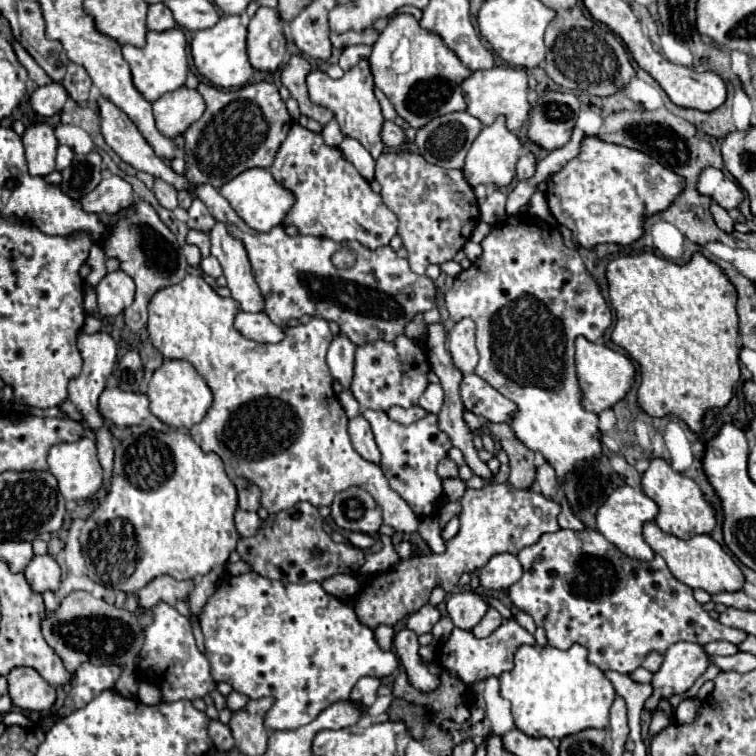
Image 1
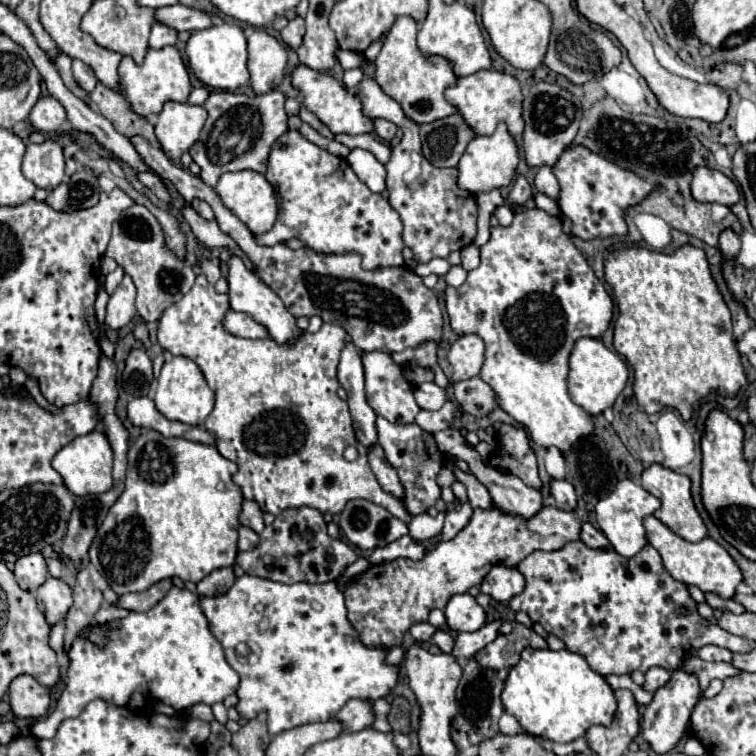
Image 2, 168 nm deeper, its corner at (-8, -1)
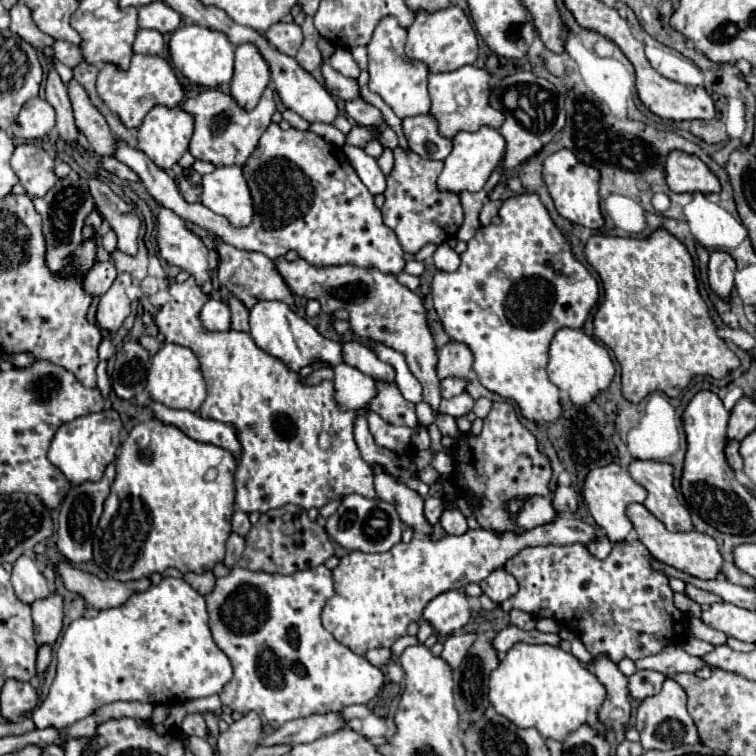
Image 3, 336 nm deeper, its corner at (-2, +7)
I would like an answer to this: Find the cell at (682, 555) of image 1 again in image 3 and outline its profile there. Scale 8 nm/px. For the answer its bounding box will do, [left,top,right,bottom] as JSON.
[627,503,723,579]

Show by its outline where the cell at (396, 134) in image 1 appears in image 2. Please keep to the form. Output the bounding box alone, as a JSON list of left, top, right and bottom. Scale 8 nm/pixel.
[375,119,397,141]

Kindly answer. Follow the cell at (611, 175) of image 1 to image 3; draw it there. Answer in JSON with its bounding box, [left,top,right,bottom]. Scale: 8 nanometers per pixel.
[543,149,603,229]

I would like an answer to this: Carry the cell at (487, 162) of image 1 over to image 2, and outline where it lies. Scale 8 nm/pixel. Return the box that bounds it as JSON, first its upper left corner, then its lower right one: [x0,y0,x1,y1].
[459,123,519,193]

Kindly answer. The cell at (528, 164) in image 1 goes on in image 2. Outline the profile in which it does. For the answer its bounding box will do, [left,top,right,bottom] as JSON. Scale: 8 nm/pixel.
[509,175,533,203]

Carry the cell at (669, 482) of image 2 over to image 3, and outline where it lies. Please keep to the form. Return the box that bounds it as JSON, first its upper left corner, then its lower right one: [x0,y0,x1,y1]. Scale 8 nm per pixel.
[629,461,693,531]

